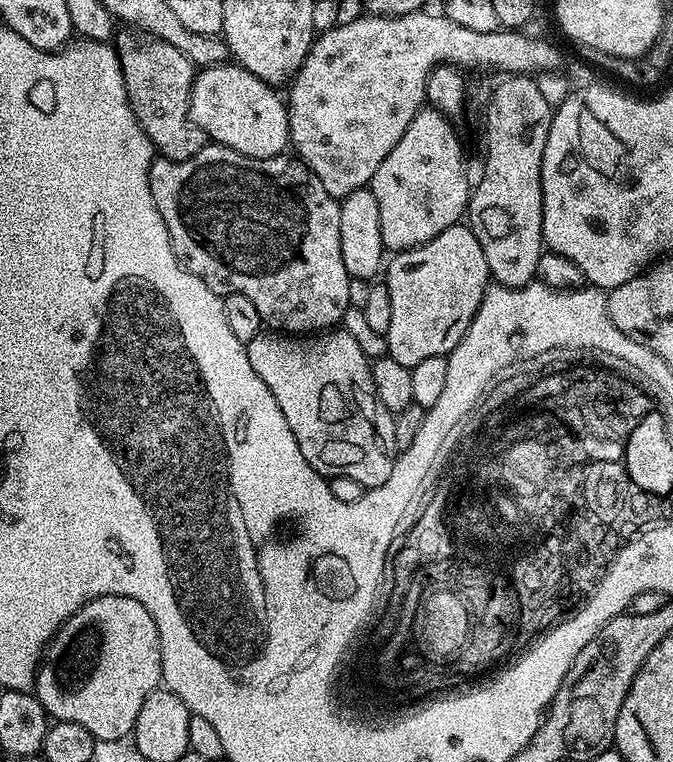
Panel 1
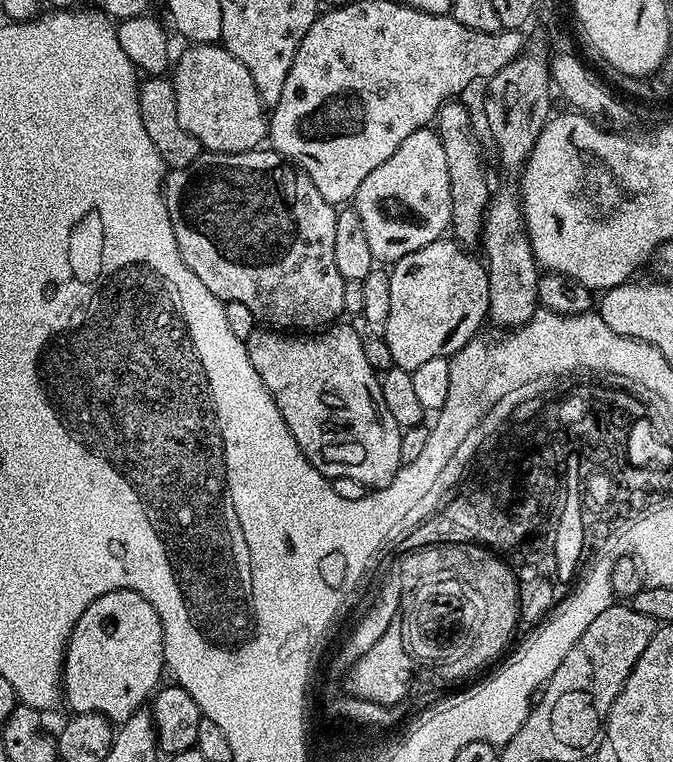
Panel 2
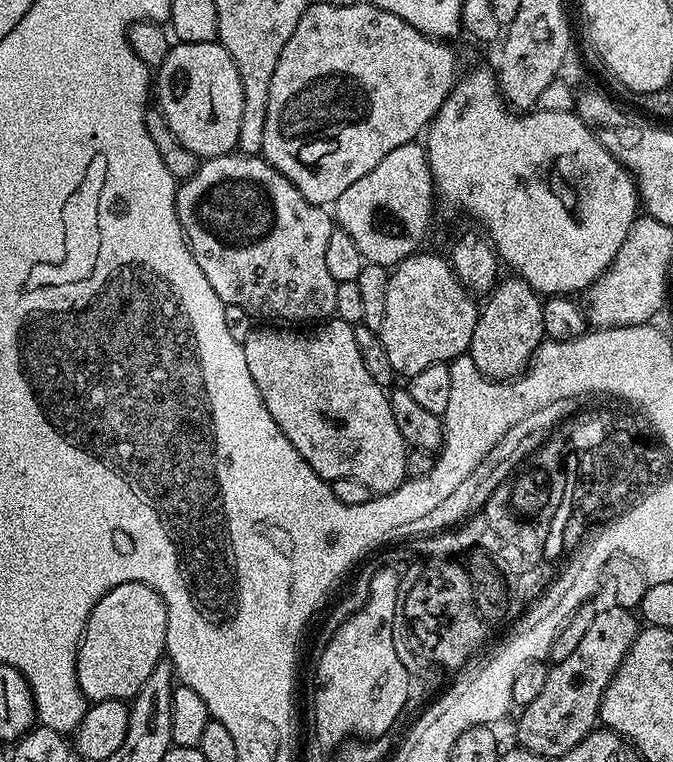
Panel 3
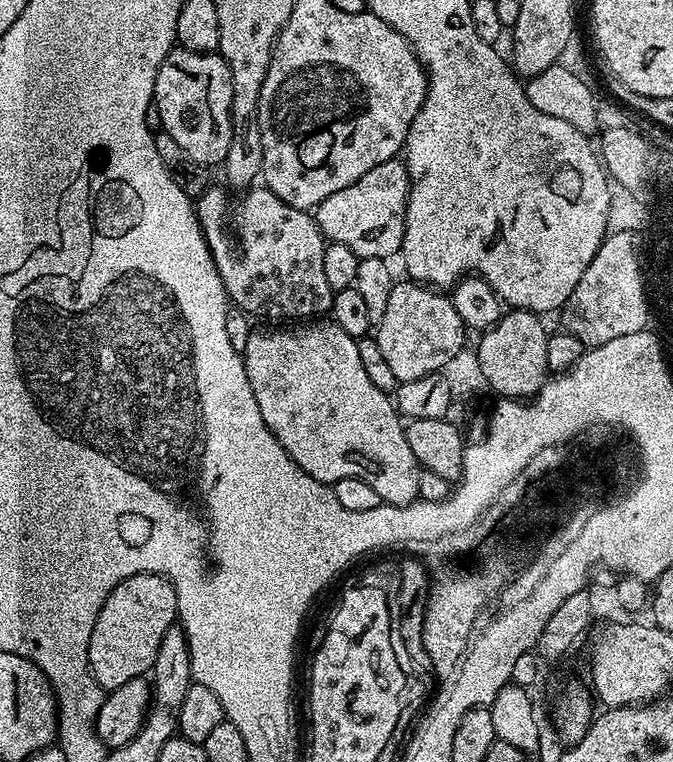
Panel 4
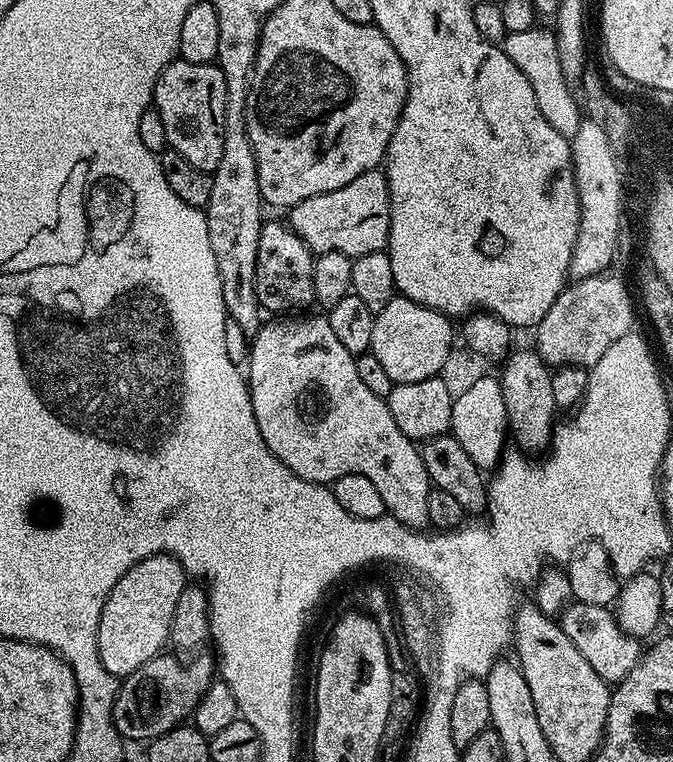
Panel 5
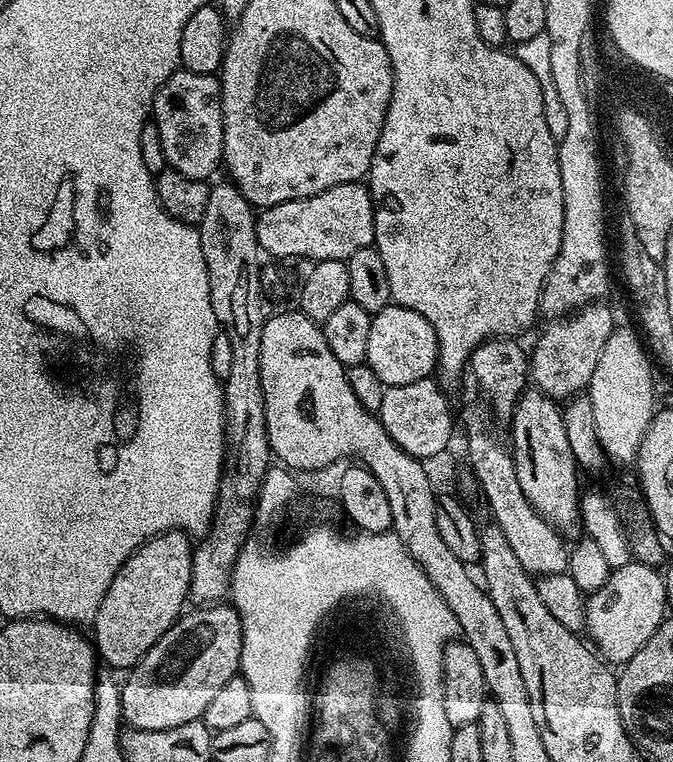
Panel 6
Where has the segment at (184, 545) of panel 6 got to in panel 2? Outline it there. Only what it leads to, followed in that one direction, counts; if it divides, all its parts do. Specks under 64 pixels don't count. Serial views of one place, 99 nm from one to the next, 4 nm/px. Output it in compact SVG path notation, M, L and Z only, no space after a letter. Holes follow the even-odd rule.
M125 588L120 592L107 592L102 594L102 598L86 606L82 618L78 618L70 634L64 651L62 700L65 705L68 703L72 707L73 713L102 714L107 720L111 720L113 725L119 726L149 703L150 697L161 683L160 675L165 675L165 672L164 631L152 601Z

